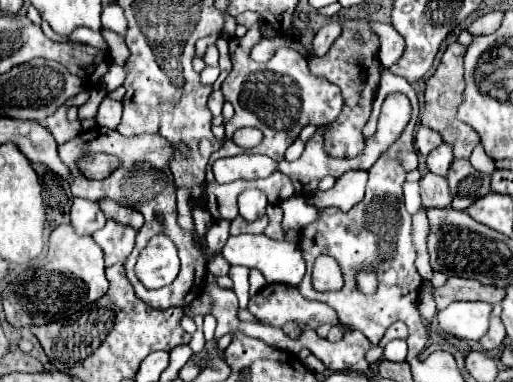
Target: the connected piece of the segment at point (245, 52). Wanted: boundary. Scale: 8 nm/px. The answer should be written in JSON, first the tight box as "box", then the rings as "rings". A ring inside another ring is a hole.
{"box":[205,28,343,220],"rings":[[[249,28],[243,38],[231,38],[229,40],[229,52],[231,52],[233,70],[229,72],[229,76],[221,84],[221,92],[223,92],[225,100],[233,104],[235,116],[225,124],[225,130],[227,130],[225,144],[217,152],[213,152],[213,156],[209,158],[205,180],[205,207],[215,220],[219,220],[219,218],[233,220],[237,216],[237,196],[241,194],[241,192],[235,192],[237,186],[259,188],[261,192],[267,194],[269,204],[283,202],[285,198],[293,196],[293,184],[281,172],[273,172],[271,176],[267,176],[263,180],[239,180],[239,182],[231,182],[231,184],[217,184],[215,182],[211,166],[213,166],[213,162],[217,158],[223,158],[225,154],[247,152],[241,146],[233,144],[233,140],[231,140],[231,136],[233,136],[233,132],[237,128],[243,128],[243,126],[255,126],[255,128],[259,128],[265,134],[265,138],[263,138],[263,142],[259,146],[251,148],[251,152],[263,152],[269,158],[273,158],[273,160],[279,162],[279,160],[283,160],[285,150],[297,140],[297,136],[299,136],[299,132],[301,132],[303,126],[307,126],[311,122],[315,126],[329,124],[329,122],[333,122],[339,116],[339,112],[343,108],[341,90],[335,84],[327,82],[325,78],[313,76],[309,72],[309,68],[307,68],[307,58],[303,58],[299,52],[293,52],[293,48],[279,48],[273,54],[273,60],[269,60],[265,64],[259,64],[259,62],[251,60],[249,52],[251,52],[251,48],[255,44],[259,44],[259,40],[261,40],[261,34],[259,34],[257,28]],[[217,186],[223,186],[225,190],[219,192]]]}

